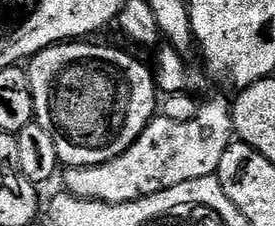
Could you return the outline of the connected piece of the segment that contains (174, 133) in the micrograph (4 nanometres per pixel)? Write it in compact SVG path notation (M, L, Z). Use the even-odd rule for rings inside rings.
M210 100L198 109L192 122L172 122L172 118L158 114L150 121L150 125L142 131L140 138L124 150L116 158L96 166L67 167L65 191L81 200L95 200L101 204L131 204L137 200L147 200L152 194L160 194L164 190L172 190L172 186L180 186L182 182L192 182L195 178L215 175L220 166L220 158L230 149L234 134L234 117L232 108L222 100Z

